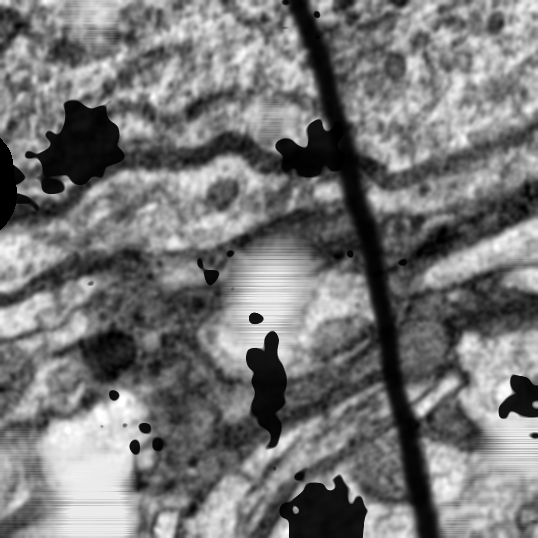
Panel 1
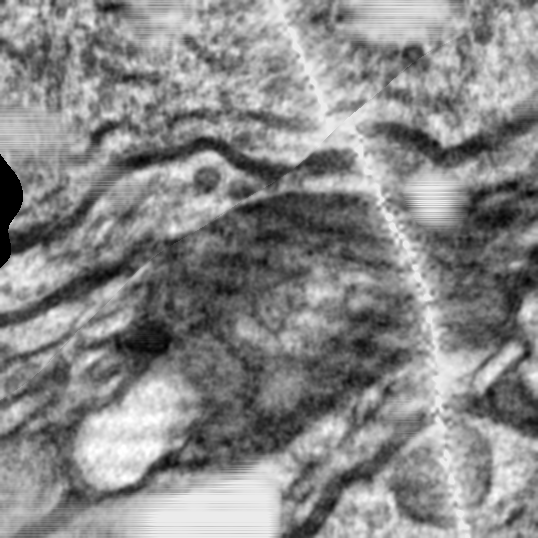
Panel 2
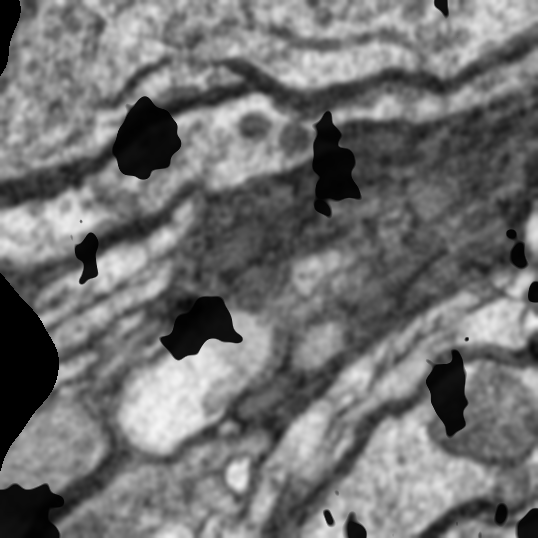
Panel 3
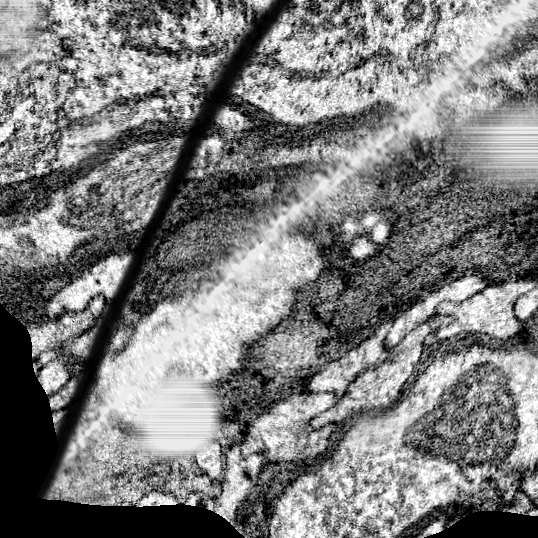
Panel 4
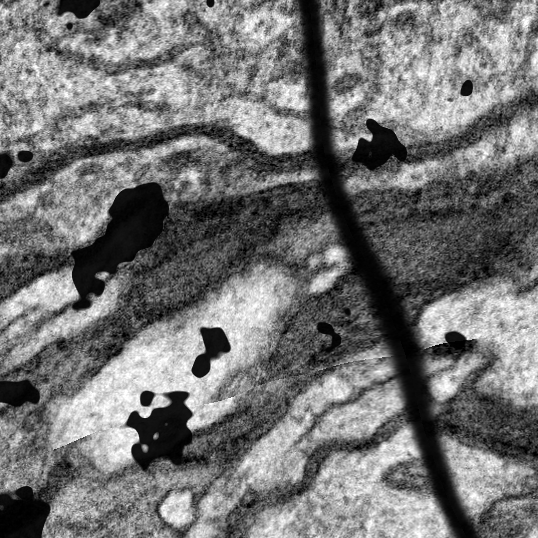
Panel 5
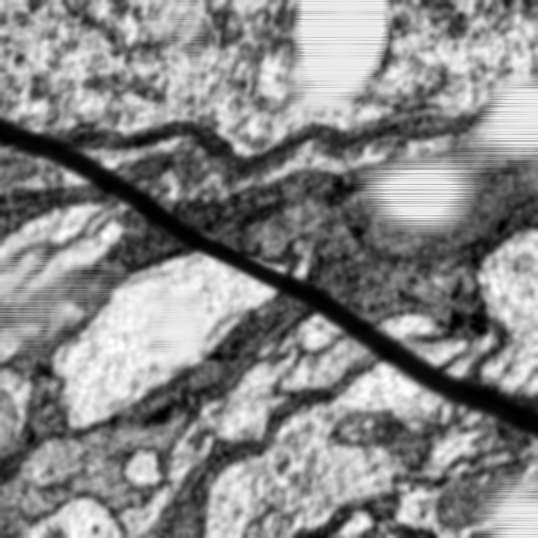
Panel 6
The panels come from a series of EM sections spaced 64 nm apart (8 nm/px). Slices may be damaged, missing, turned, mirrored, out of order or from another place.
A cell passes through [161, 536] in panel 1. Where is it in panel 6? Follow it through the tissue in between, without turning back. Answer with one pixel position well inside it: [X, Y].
[142, 469]

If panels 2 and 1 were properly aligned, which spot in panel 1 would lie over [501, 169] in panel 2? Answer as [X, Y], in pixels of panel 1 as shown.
[444, 192]

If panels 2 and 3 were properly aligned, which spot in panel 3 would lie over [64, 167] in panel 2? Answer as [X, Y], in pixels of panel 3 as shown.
[92, 111]

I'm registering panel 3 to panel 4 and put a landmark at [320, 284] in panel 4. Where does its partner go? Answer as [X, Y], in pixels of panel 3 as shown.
[350, 274]

